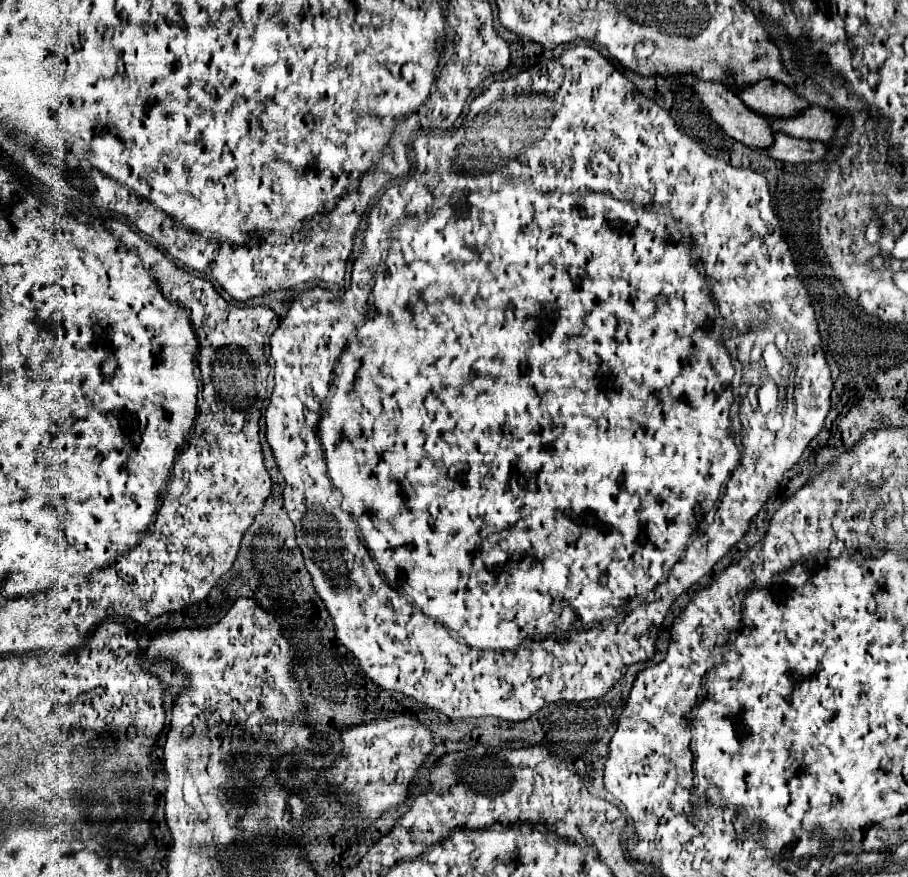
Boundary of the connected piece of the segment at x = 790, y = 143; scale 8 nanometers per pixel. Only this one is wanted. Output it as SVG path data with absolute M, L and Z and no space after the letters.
M776 132L774 146L766 150L766 154L780 162L790 164L804 164L804 162L822 162L828 154L828 144L792 138L784 132Z

